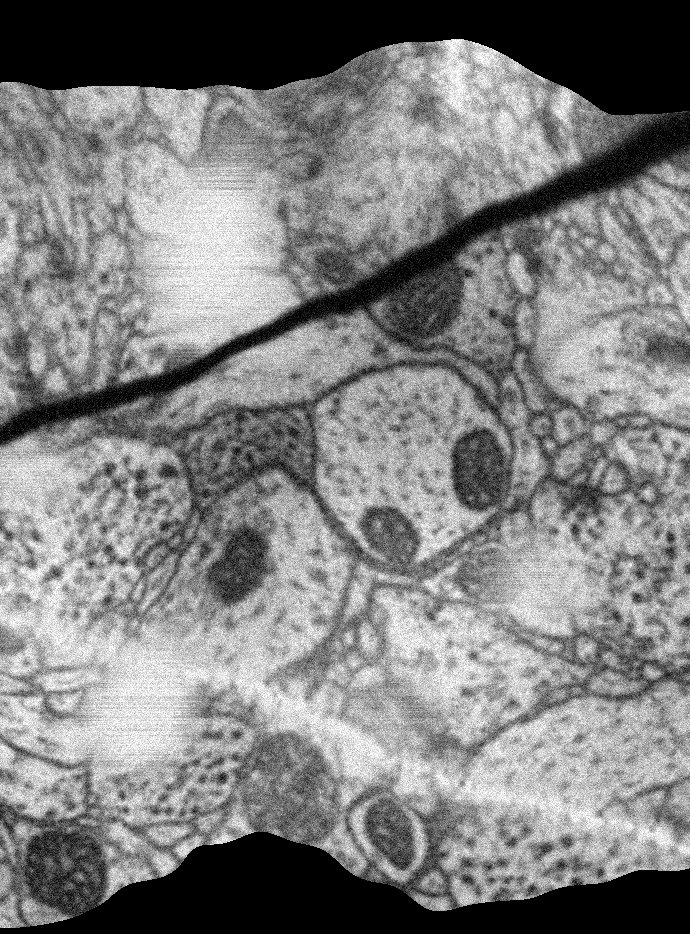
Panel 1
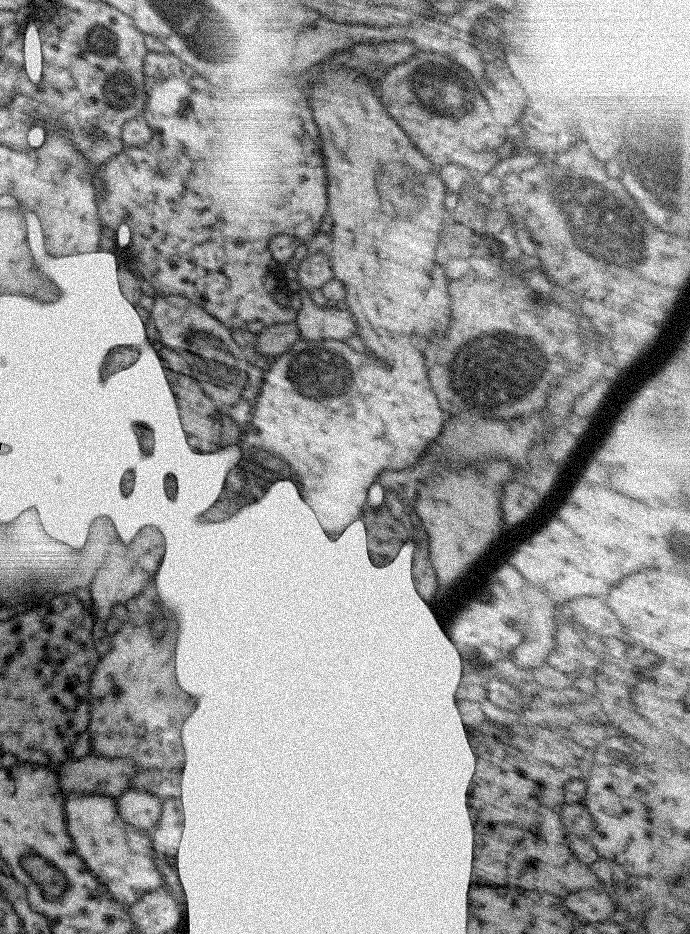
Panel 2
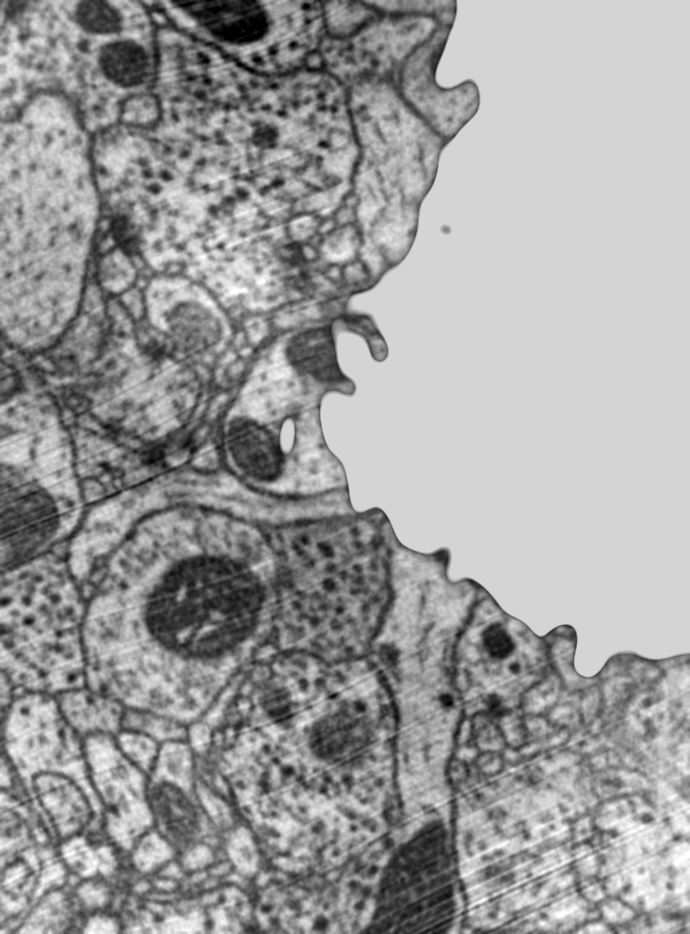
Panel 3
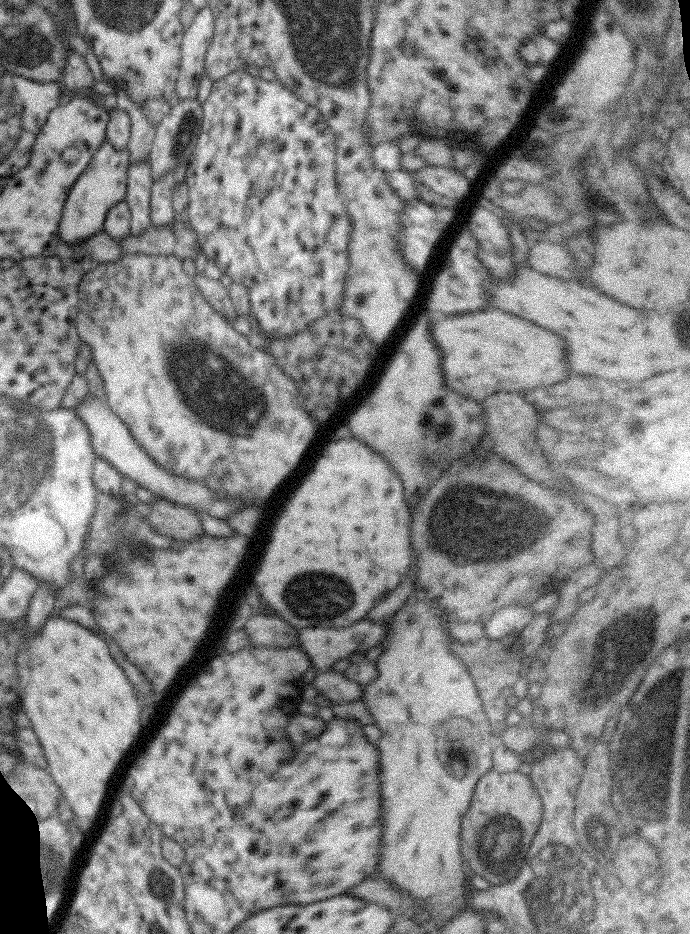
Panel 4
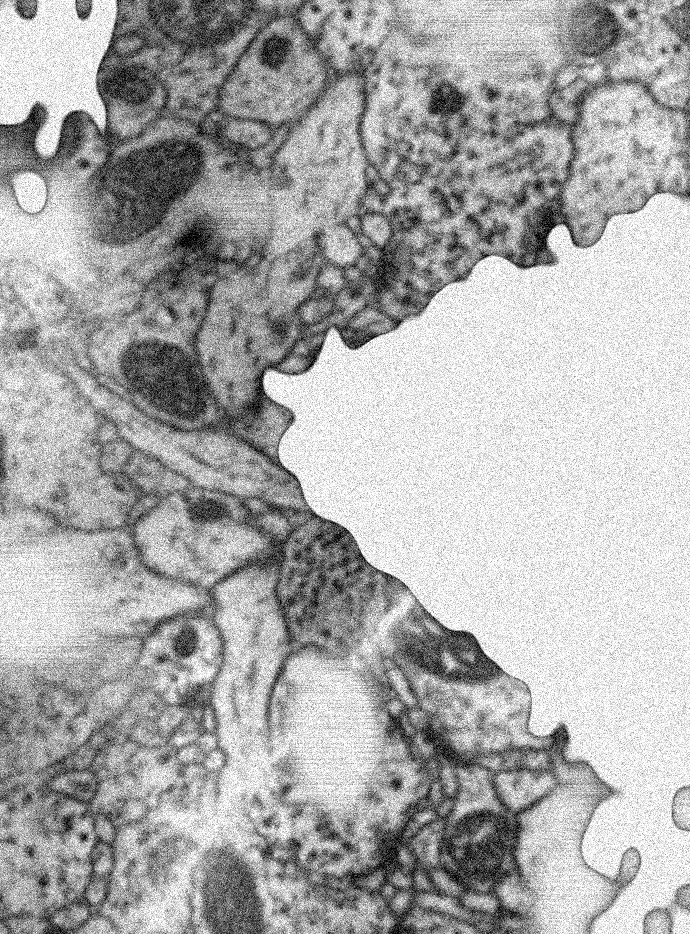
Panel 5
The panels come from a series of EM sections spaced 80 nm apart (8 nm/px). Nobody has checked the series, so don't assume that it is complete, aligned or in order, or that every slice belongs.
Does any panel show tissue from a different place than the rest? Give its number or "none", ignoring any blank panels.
none

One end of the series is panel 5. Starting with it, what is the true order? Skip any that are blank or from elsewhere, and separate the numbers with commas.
5, 3, 2, 4, 1

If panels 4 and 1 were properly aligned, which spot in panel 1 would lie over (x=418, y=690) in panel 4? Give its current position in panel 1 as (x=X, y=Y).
(x=593, y=376)

